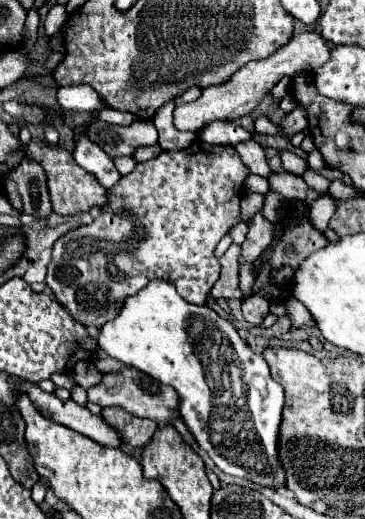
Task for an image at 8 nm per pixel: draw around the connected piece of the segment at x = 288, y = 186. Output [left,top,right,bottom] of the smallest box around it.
[268,172,324,204]

